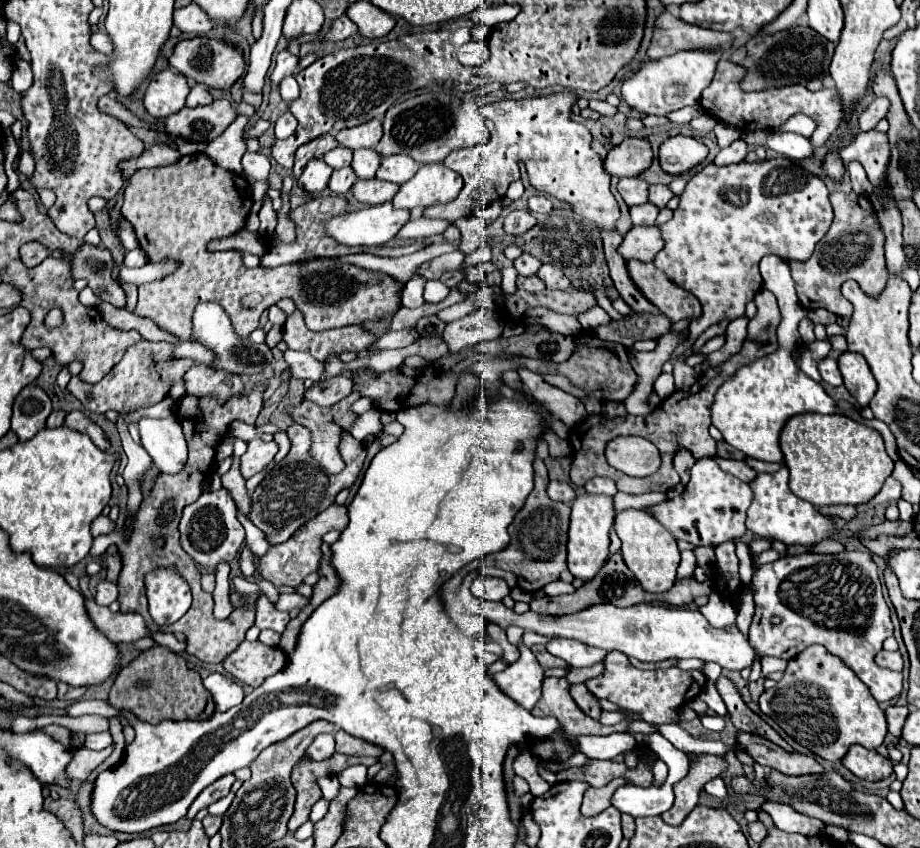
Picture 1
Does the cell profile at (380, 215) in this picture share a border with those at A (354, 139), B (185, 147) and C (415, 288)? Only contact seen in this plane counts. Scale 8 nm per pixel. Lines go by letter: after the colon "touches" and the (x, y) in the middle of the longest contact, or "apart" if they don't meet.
A: apart
B: apart
C: apart

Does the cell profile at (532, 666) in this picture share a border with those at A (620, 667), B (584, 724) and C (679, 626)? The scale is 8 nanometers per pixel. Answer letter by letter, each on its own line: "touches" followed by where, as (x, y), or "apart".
A: apart
B: touches (539, 694)
C: touches (516, 626)

